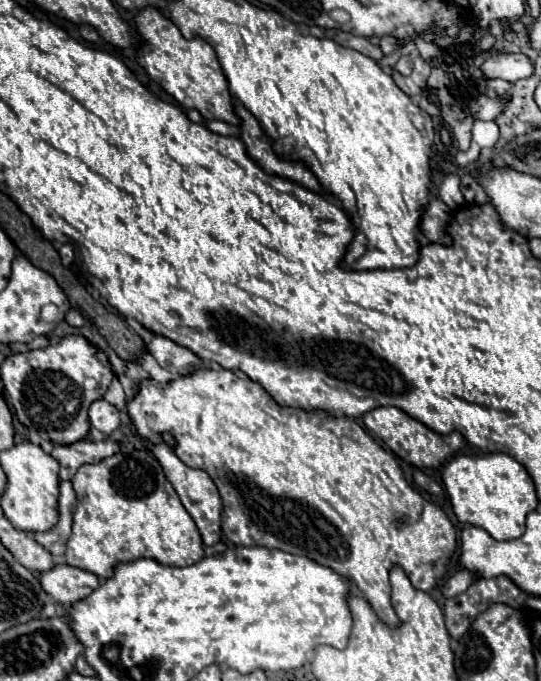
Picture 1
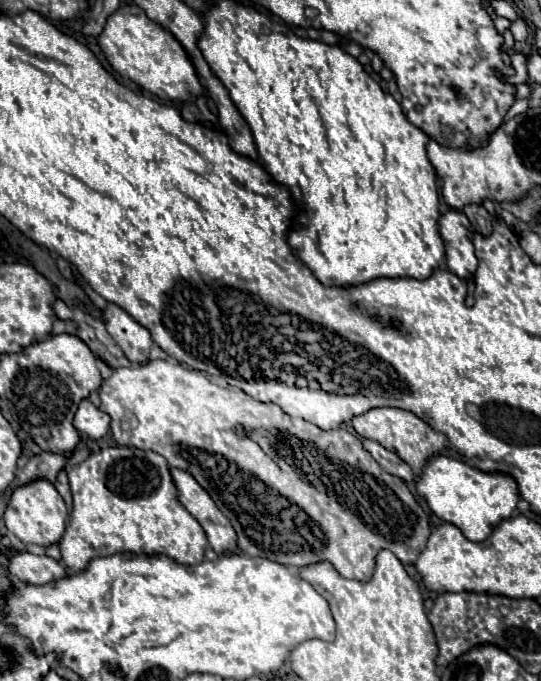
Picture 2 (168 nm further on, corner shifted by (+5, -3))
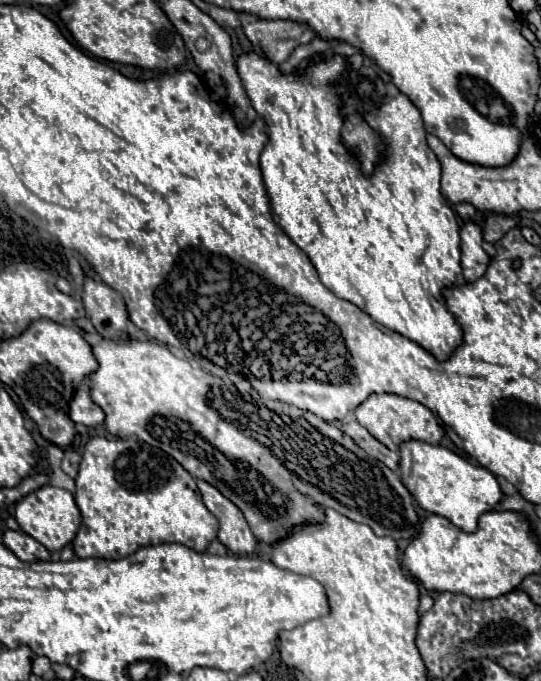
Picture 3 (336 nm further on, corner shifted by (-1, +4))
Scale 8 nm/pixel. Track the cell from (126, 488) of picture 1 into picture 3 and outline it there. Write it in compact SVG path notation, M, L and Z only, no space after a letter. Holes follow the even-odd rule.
M95 436L86 443L80 461L80 471L76 477L74 499L82 513L82 525L72 541L76 557L120 559L132 555L140 547L168 541L188 545L196 551L206 551L206 547L218 535L218 521L204 507L194 477L168 453L134 437L108 439Z

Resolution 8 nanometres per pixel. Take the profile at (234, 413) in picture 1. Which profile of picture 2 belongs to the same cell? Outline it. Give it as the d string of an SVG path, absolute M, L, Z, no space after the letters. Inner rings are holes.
M148 360L146 364L140 364L140 366L112 368L112 376L100 384L98 394L100 394L100 410L106 412L112 418L110 430L112 430L114 440L118 444L126 444L126 446L132 444L140 450L152 450L152 452L164 456L172 468L180 468L184 472L190 472L196 478L196 482L212 496L212 500L222 510L222 514L232 522L232 526L238 534L238 548L248 556L262 556L262 558L274 560L278 564L298 566L298 568L306 566L306 564L320 562L320 560L328 560L328 562L334 564L334 568L344 578L370 580L372 570L374 570L374 558L382 548L394 552L400 558L400 562L408 562L408 564L414 564L418 554L422 552L422 548L426 548L426 540L430 536L428 516L424 514L420 504L414 500L408 486L402 480L398 480L396 476L390 476L388 472L384 472L378 466L378 462L362 448L360 438L346 432L346 430L328 430L328 432L320 430L318 426L302 420L302 418L288 416L276 404L262 404L262 402L250 398L240 388L220 388L220 386L212 384L208 378L204 378L200 372L186 370L180 364L176 364L174 360ZM296 450L306 450L304 454L308 454L306 456L308 470L296 466Z

